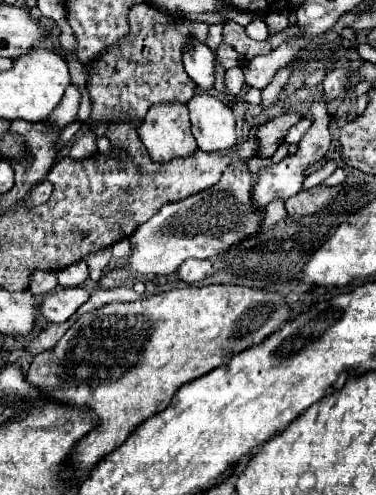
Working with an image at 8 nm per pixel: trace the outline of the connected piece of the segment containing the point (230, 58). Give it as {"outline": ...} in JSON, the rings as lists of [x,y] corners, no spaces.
{"outline":[[[220,44],[218,46],[218,60],[220,60],[220,64],[222,66],[226,66],[226,68],[234,68],[234,66],[242,66],[244,64],[244,56],[242,54],[238,54],[232,46],[228,46],[228,44]]]}

